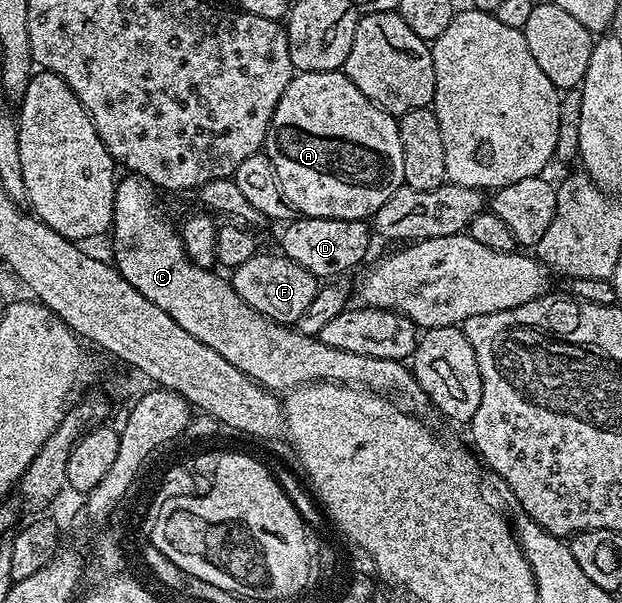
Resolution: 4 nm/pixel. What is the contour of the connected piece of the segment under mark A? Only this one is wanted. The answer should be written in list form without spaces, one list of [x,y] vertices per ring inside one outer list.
[[[332,71],[329,73],[296,72],[292,76],[289,87],[285,87],[285,95],[281,95],[281,99],[273,111],[271,125],[267,128],[265,152],[271,161],[271,166],[275,169],[284,199],[291,204],[291,208],[296,214],[304,217],[367,221],[374,218],[375,212],[383,206],[385,199],[389,199],[389,195],[393,195],[393,191],[404,188],[405,159],[401,151],[401,135],[399,134],[398,120],[392,114],[386,113],[380,105],[374,105],[369,98],[361,95],[361,91],[357,91],[355,84],[342,71]]]

